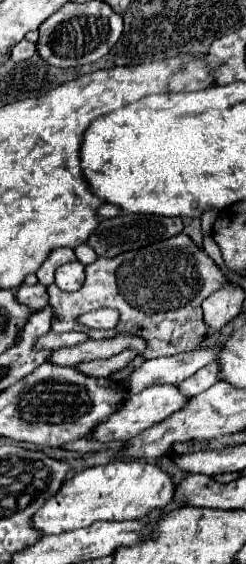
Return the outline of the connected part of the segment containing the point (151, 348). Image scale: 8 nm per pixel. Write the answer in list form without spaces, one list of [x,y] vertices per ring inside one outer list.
[[[180,233],[166,241],[142,247],[138,251],[126,251],[118,257],[98,257],[94,263],[86,265],[86,281],[76,293],[64,293],[58,287],[50,285],[50,305],[54,307],[52,331],[84,331],[92,339],[110,337],[110,329],[90,329],[78,325],[76,317],[96,309],[116,309],[120,321],[114,333],[132,333],[148,341],[144,351],[146,359],[162,355],[178,355],[190,349],[196,349],[202,337],[210,331],[204,323],[200,303],[224,283],[224,275],[216,263],[196,247],[188,235]]]

